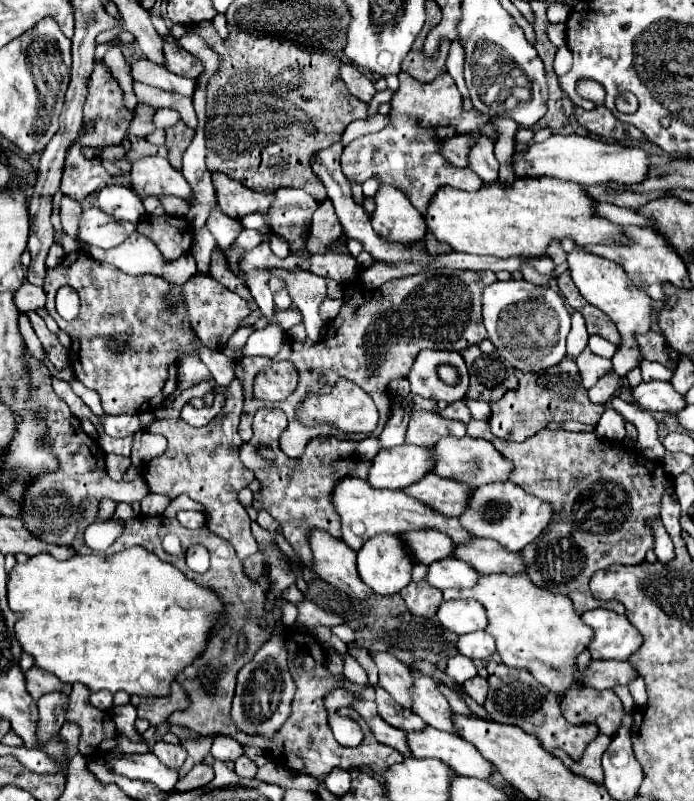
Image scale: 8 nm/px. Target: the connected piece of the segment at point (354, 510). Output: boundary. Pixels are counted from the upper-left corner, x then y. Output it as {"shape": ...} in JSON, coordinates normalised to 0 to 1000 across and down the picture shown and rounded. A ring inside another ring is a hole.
{"shape":[[[497,597],[491,599],[491,604],[483,607],[480,614],[480,632],[486,634],[488,644],[491,644],[491,662],[494,662],[494,677],[517,689],[520,682],[529,677],[529,672],[537,672],[540,667],[549,664],[561,664],[561,667],[584,667],[584,664],[595,664],[595,662],[635,662],[641,667],[647,667],[653,672],[653,677],[659,679],[673,679],[679,677],[684,669],[670,662],[661,652],[661,647],[644,647],[633,639],[627,639],[624,634],[618,634],[612,627],[586,619],[584,614],[572,614],[572,612],[546,612],[537,609],[532,602],[520,599],[520,597]]]}

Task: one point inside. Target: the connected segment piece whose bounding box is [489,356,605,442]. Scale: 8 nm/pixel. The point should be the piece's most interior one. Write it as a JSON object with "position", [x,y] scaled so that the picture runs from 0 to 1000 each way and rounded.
{"position":[803,492]}

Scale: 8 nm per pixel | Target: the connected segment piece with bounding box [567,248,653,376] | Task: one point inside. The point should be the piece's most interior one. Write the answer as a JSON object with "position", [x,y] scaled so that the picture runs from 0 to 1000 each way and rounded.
{"position":[866,352]}

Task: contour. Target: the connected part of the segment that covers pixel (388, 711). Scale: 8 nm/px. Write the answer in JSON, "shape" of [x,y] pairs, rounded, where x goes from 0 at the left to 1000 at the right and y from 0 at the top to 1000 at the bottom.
{"shape":[[[543,859],[543,884],[546,884],[549,896],[558,904],[563,904],[566,909],[575,909],[581,914],[604,914],[615,906],[595,886],[581,886],[578,881],[572,881],[566,876],[566,871],[561,871],[561,864],[549,861],[549,859]]]}

